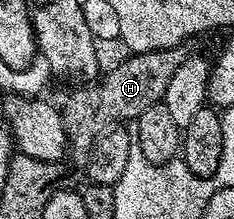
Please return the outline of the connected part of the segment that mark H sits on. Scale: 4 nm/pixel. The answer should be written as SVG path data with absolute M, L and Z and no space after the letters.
M181 46L129 54L122 64L115 65L106 76L104 73L99 83L74 87L69 101L59 108L65 133L69 139L69 148L77 151L81 158L88 157L94 141L101 136L103 130L125 122L121 120L136 121L137 116L143 114L143 110L147 110L152 104L162 103L167 82L171 82L175 70L179 70L186 55L186 49Z

